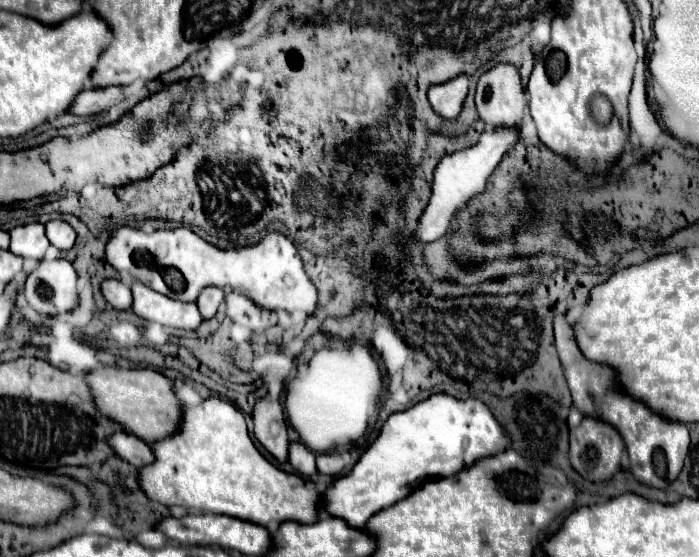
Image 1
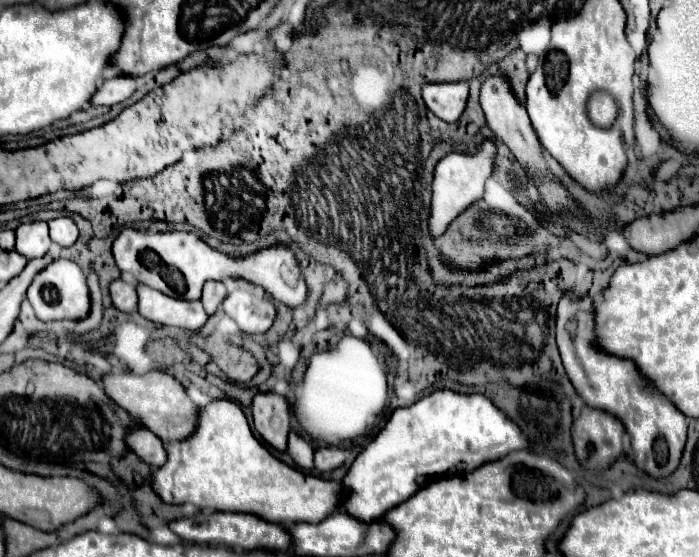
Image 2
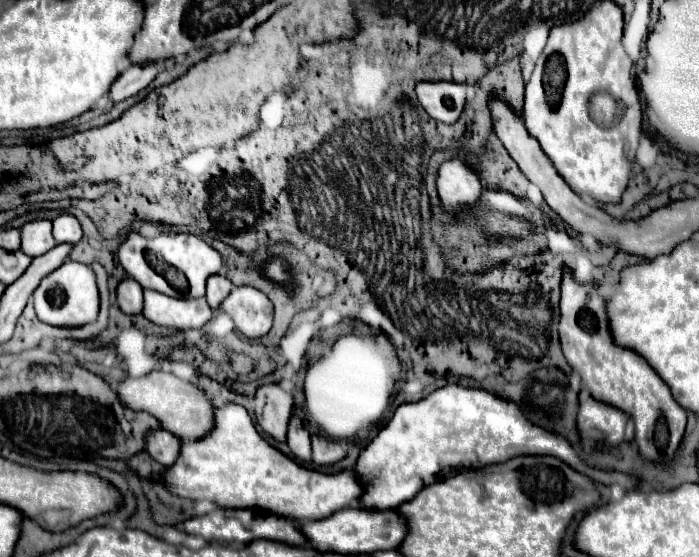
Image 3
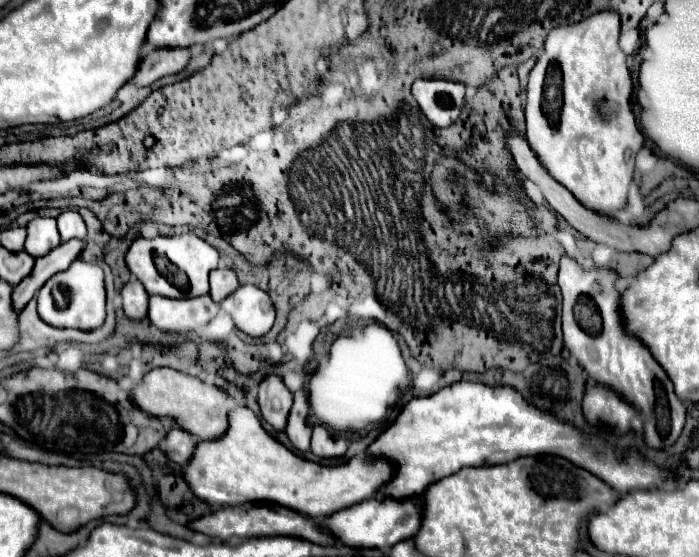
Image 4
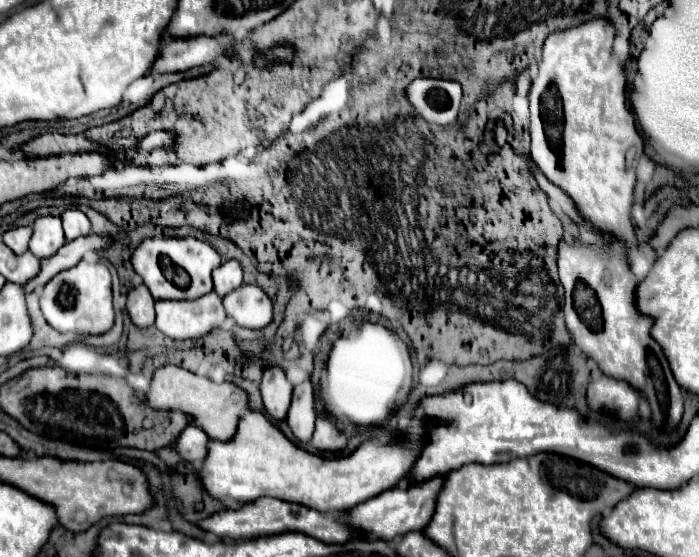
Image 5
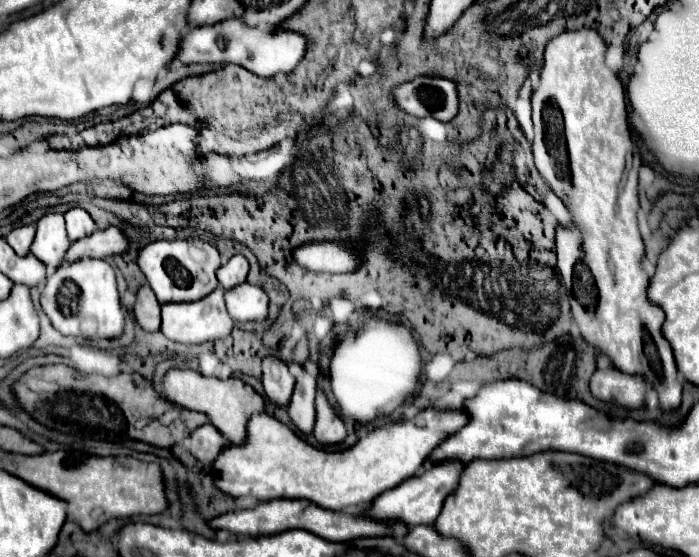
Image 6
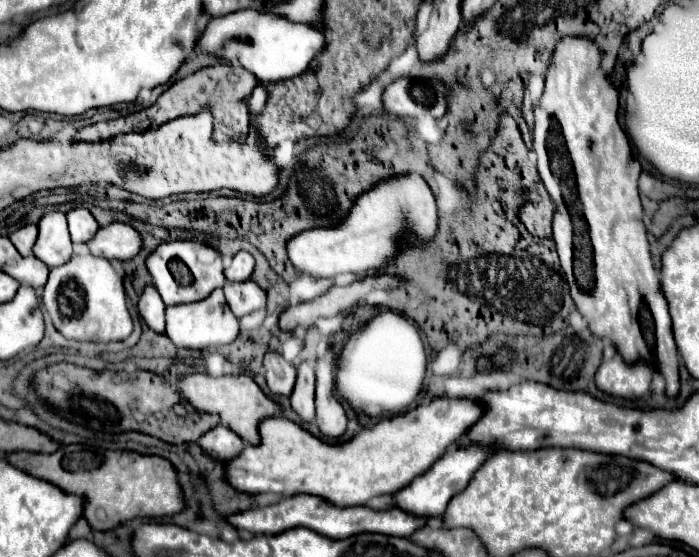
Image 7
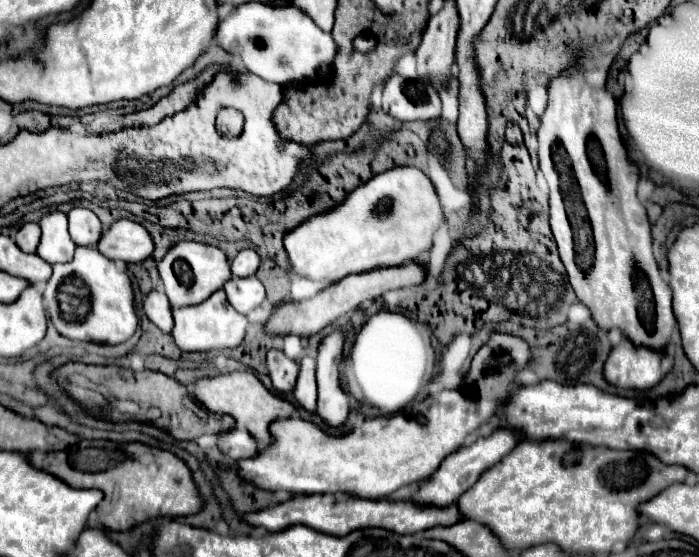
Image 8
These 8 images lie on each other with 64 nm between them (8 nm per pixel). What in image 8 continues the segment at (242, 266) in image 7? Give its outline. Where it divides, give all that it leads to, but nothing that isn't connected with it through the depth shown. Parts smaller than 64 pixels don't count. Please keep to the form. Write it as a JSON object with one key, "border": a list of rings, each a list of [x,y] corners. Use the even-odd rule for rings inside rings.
{"border":[[[242,250],[232,262],[234,276],[252,276],[260,266],[260,256],[256,250]]]}

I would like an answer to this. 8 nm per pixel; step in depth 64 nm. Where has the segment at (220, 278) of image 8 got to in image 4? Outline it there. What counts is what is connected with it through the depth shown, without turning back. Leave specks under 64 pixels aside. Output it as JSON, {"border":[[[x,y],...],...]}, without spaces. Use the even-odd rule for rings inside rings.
{"border":[[[194,234],[156,236],[152,240],[136,238],[126,254],[126,264],[150,296],[196,298],[208,294],[208,274],[218,266],[218,252]]]}

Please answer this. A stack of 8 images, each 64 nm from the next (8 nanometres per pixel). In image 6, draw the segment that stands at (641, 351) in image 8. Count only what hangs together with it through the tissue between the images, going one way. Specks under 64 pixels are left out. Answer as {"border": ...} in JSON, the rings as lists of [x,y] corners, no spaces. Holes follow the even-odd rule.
{"border":[[[610,364],[592,374],[590,390],[600,400],[612,400],[626,408],[638,408],[644,400],[646,380],[644,376],[618,372],[618,368]]]}

